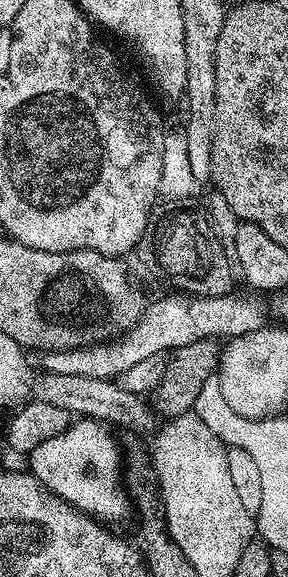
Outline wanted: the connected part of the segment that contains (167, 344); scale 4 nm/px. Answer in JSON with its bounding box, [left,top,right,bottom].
[42,293,268,380]

